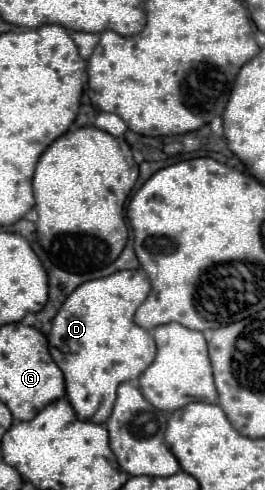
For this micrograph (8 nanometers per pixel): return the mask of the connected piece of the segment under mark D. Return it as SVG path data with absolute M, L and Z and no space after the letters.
M120 270L106 278L80 284L58 310L52 322L52 330L48 334L48 342L52 348L52 358L66 378L66 398L80 418L90 420L98 412L106 392L117 390L120 382L130 382L138 378L152 364L156 356L156 340L154 340L156 328L144 330L134 324L134 312L146 300L148 292L150 282L146 274L142 274L140 270Z

